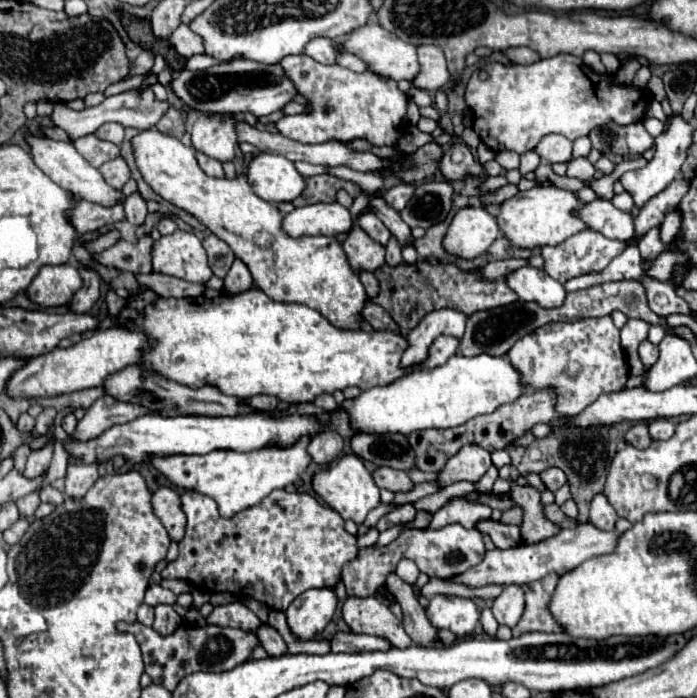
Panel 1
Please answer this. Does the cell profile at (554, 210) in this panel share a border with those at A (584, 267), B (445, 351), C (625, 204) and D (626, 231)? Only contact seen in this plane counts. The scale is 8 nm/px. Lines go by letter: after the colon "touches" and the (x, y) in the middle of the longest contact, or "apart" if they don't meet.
A: touches (563, 240)
B: apart
C: apart
D: touches (577, 216)

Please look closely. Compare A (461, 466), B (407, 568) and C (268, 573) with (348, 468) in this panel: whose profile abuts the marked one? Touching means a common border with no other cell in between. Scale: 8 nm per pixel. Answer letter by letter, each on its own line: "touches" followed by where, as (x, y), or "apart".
A: apart
B: apart
C: touches (332, 508)

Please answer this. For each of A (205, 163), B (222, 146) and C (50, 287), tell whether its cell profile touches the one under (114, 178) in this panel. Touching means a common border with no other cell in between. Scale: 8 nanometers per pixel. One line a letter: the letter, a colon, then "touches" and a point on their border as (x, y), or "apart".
A: apart
B: apart
C: apart

